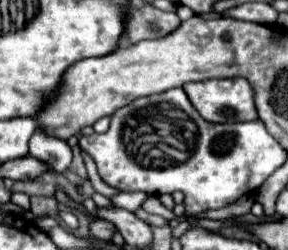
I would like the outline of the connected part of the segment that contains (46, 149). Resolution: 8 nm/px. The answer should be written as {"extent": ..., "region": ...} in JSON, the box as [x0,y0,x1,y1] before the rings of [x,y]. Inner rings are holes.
{"extent":[29,130,71,172],"region":[[[35,130],[29,140],[29,154],[51,164],[55,172],[63,172],[71,164],[71,148],[65,140],[45,134],[45,130]]]}

